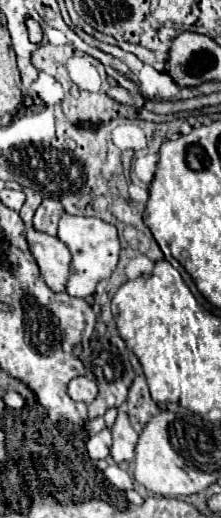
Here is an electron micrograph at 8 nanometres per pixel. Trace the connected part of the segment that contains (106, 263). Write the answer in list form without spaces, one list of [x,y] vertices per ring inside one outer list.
[[[64,214],[58,224],[58,240],[62,244],[66,244],[72,254],[72,270],[70,270],[70,280],[68,280],[66,292],[74,298],[86,298],[86,296],[94,294],[96,284],[100,280],[108,280],[112,270],[116,268],[118,252],[120,252],[116,228],[100,218]]]

